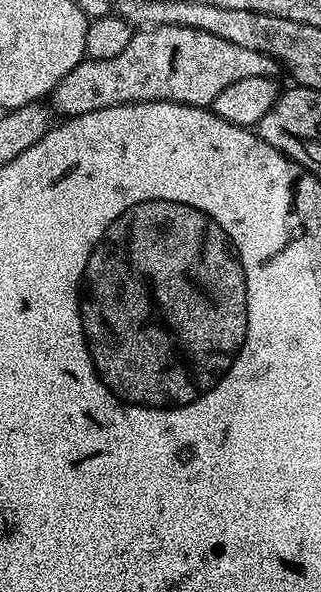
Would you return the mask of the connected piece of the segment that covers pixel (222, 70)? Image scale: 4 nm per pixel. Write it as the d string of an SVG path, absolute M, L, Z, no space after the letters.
M157 27L132 32L125 51L117 55L117 59L85 59L57 83L57 87L49 94L49 105L60 118L85 115L89 111L101 111L105 107L132 105L142 101L172 101L182 105L210 106L213 99L229 83L237 83L241 79L250 79L256 75L275 77L281 66L267 53L249 51L237 43L229 43L229 39L221 39L217 35L209 35L209 31L197 31L193 27Z

